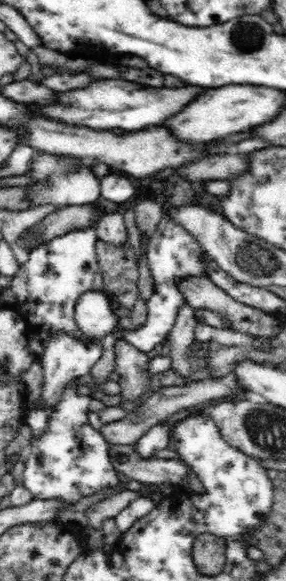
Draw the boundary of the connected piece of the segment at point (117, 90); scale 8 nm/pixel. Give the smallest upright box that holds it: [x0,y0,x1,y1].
[42,79,208,131]

